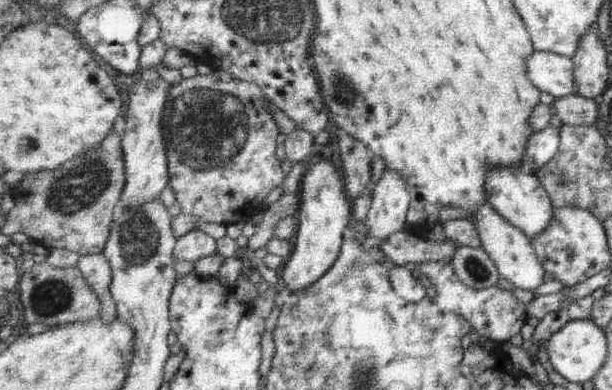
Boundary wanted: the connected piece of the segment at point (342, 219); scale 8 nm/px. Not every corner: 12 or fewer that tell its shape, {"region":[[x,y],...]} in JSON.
{"region":[[331,160],[298,188],[292,292],[321,279],[342,252],[353,209]]}

